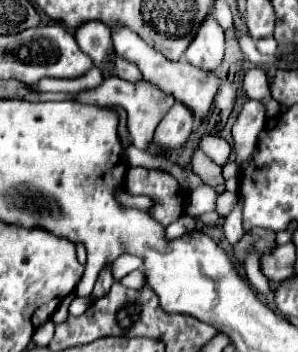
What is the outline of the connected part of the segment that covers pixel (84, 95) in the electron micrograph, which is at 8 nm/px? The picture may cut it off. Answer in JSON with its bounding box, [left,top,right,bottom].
[75,77,175,151]

